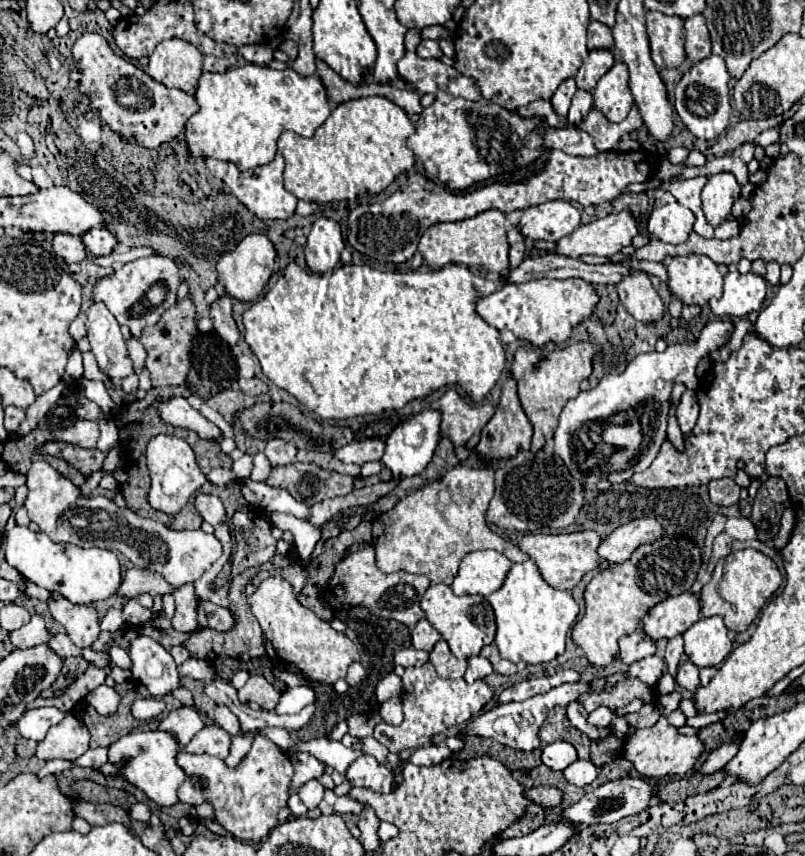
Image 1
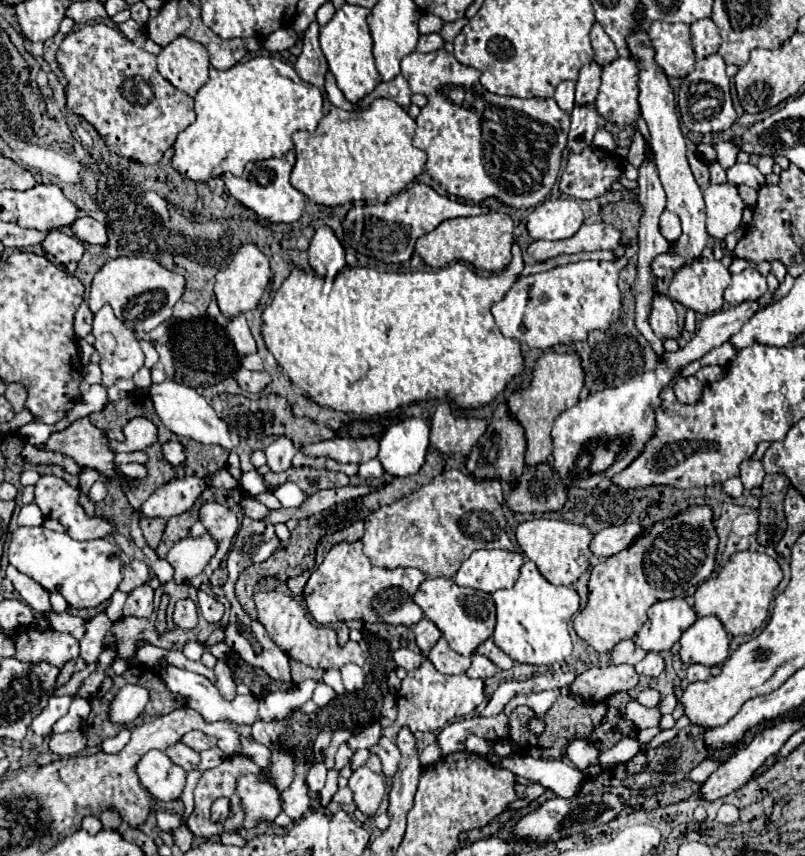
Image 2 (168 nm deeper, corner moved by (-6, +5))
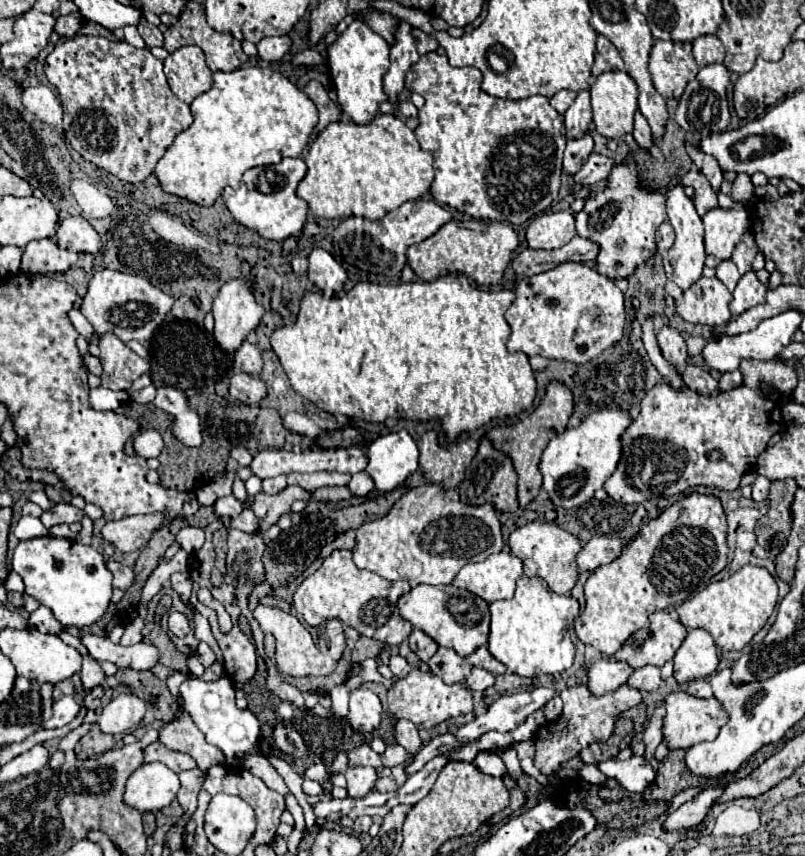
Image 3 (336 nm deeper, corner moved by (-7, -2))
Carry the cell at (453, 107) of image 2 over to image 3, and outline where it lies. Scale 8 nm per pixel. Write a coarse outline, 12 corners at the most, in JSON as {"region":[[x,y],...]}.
{"region":[[429,52],[405,88],[431,194],[523,224],[561,186],[563,116]]}

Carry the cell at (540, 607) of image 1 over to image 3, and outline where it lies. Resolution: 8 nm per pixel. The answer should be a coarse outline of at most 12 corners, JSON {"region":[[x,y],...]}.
{"region":[[537,576],[489,608],[487,648],[535,678],[573,664],[573,596]]}

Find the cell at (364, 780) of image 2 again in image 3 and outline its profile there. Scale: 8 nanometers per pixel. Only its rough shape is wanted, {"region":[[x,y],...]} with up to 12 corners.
{"region":[[347,768],[349,796],[363,798],[375,790],[377,770]]}

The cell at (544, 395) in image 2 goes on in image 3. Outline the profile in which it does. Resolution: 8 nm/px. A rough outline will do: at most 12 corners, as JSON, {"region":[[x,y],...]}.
{"region":[[547,384],[541,404],[487,432],[519,476],[519,504],[543,484],[541,454],[573,412],[571,388]]}

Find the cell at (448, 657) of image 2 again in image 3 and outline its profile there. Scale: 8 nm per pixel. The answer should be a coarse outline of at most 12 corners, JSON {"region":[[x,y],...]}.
{"region":[[449,648],[431,656],[431,672],[445,684],[465,682],[467,660]]}

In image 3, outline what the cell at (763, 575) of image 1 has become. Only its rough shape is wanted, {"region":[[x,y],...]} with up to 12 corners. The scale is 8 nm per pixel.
{"region":[[741,566],[679,608],[687,628],[741,650],[767,624],[777,582]]}

